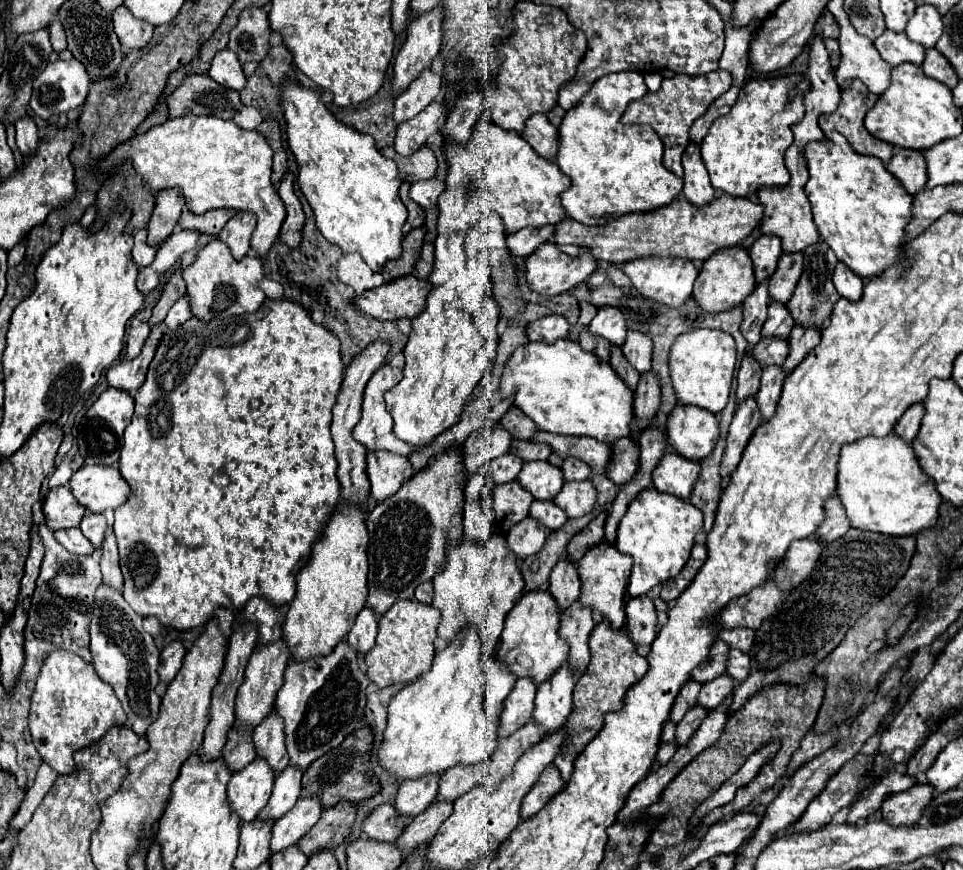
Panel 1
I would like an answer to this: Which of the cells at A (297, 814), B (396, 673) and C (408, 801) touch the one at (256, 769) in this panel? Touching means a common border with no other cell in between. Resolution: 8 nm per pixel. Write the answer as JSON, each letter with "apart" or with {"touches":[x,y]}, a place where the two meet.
{"A":"apart","B":"apart","C":"apart"}

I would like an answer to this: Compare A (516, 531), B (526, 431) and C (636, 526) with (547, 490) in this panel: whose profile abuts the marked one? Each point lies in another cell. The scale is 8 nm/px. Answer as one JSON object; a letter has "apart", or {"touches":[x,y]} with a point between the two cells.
{"A":"apart","B":"apart","C":"apart"}

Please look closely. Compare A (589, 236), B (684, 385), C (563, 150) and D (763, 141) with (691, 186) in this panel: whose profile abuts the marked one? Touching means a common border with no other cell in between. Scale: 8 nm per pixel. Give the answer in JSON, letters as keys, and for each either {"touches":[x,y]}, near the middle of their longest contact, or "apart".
{"A":{"touches":[697,204]},"B":"apart","C":{"touches":[682,186]},"D":{"touches":[707,170]}}

